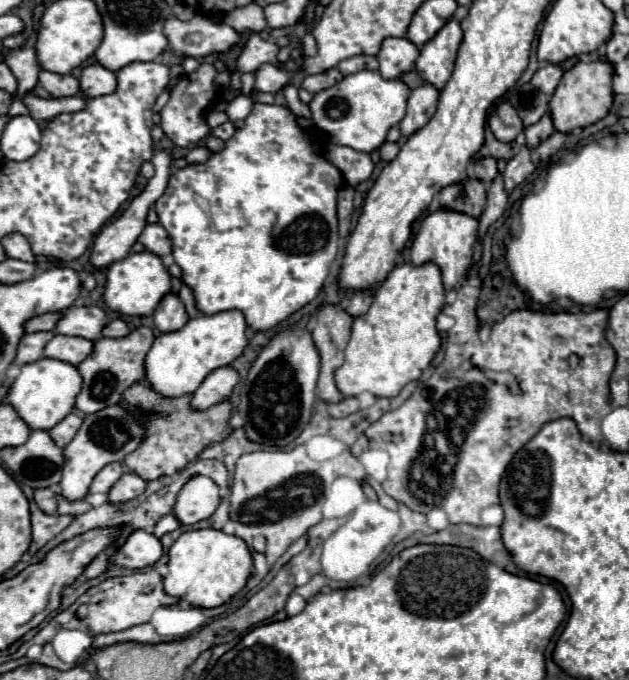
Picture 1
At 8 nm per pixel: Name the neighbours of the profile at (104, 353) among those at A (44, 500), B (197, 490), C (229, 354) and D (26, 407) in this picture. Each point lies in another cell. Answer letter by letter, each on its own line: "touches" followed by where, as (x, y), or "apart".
A: apart
B: apart
C: touches (145, 357)
D: touches (80, 387)

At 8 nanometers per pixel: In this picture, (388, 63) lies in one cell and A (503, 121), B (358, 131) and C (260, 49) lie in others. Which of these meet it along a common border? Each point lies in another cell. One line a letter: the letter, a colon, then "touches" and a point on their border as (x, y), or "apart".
A: apart
B: touches (386, 77)
C: apart

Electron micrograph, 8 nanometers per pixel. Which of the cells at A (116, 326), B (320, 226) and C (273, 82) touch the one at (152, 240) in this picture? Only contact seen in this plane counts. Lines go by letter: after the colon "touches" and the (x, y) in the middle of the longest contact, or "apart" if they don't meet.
A: apart
B: touches (167, 235)
C: apart

